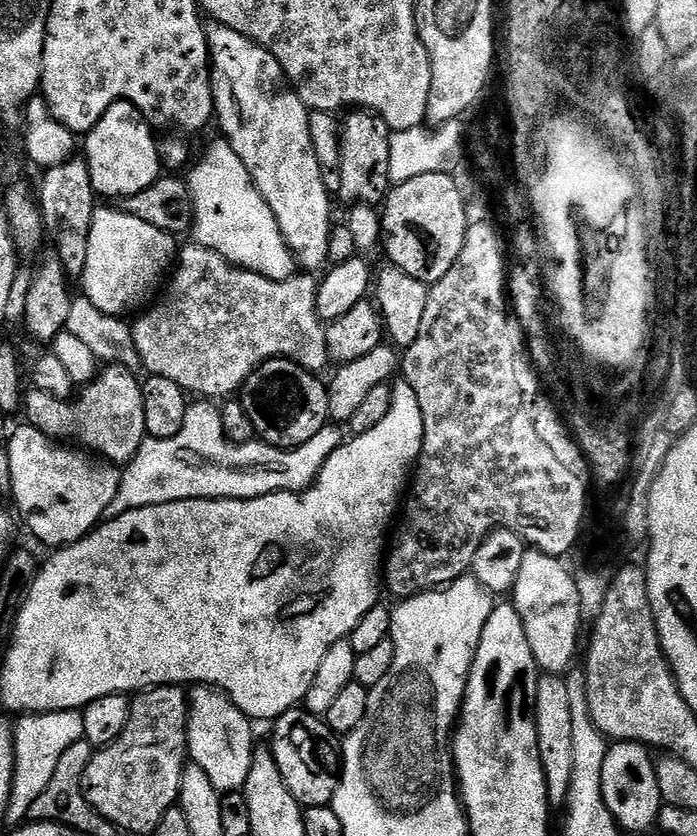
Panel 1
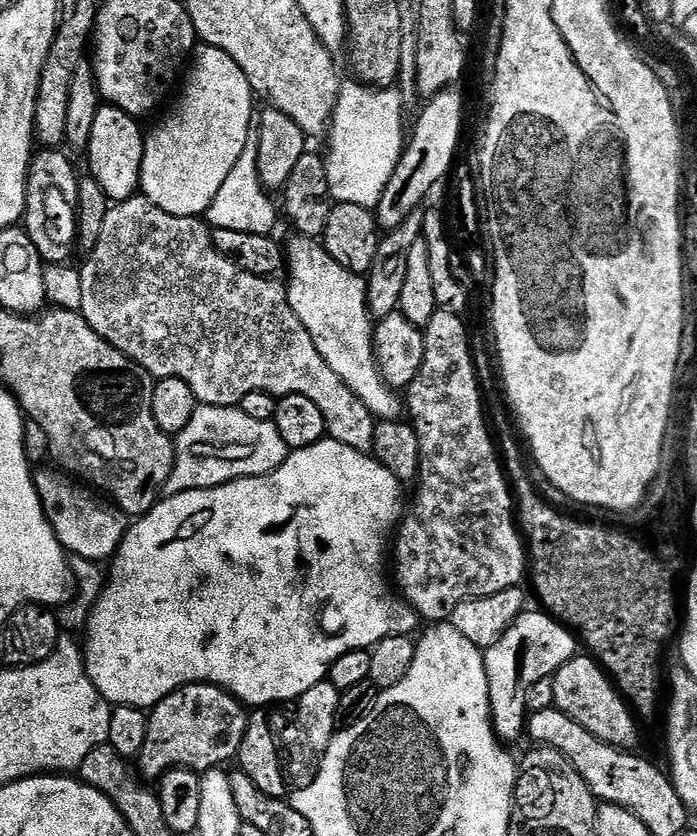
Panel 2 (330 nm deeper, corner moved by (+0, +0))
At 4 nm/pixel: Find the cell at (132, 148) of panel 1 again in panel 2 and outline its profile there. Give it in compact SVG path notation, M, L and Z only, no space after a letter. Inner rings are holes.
M101 106L94 114L94 126L90 130L90 142L86 149L87 171L98 182L109 201L119 202L137 195L140 187L140 166L144 153L145 133L140 133L137 117L128 116L121 108Z

